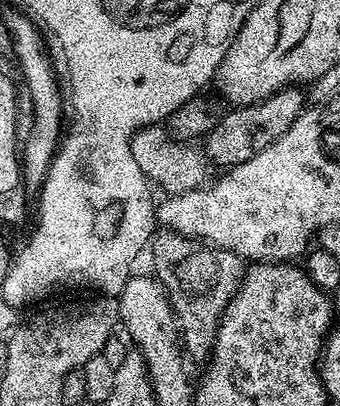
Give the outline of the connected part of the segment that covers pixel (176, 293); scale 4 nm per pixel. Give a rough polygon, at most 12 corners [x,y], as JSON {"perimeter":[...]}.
{"perimeter":[[160,230],[154,275],[182,348],[212,354],[246,264],[225,248]]}

